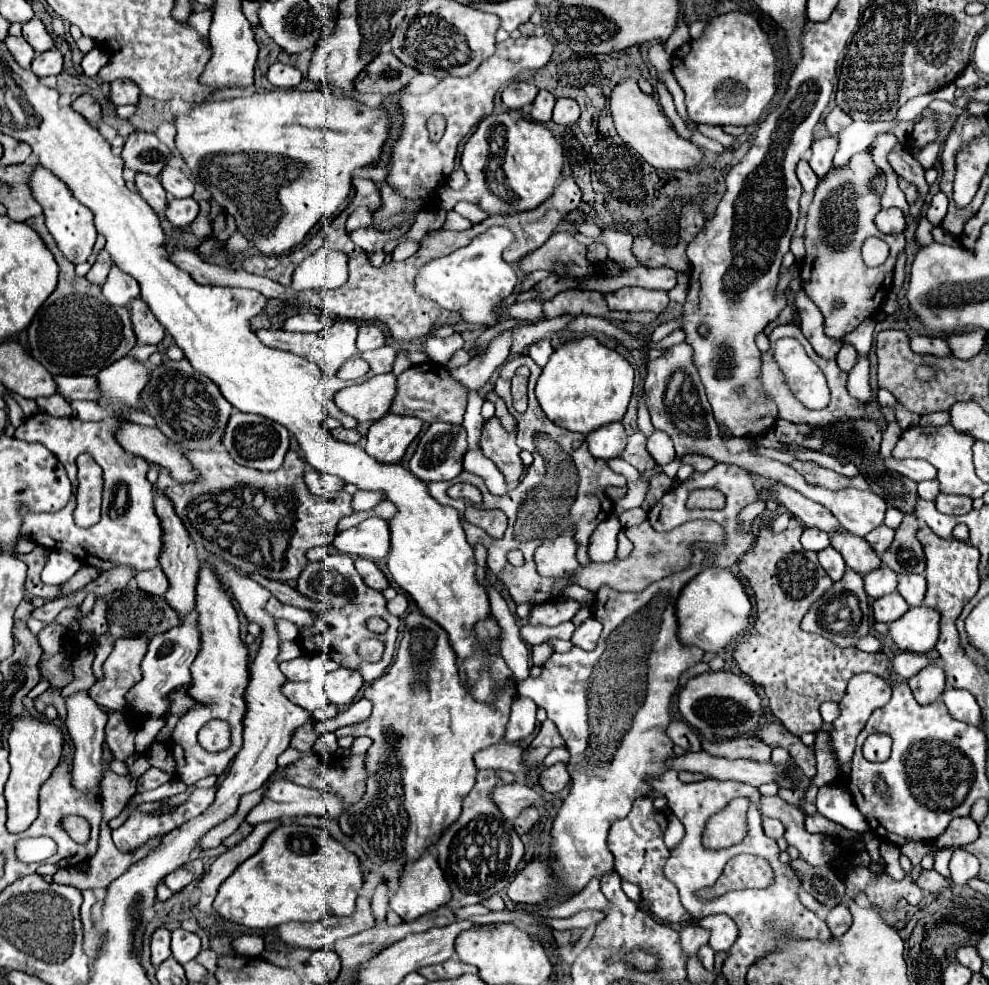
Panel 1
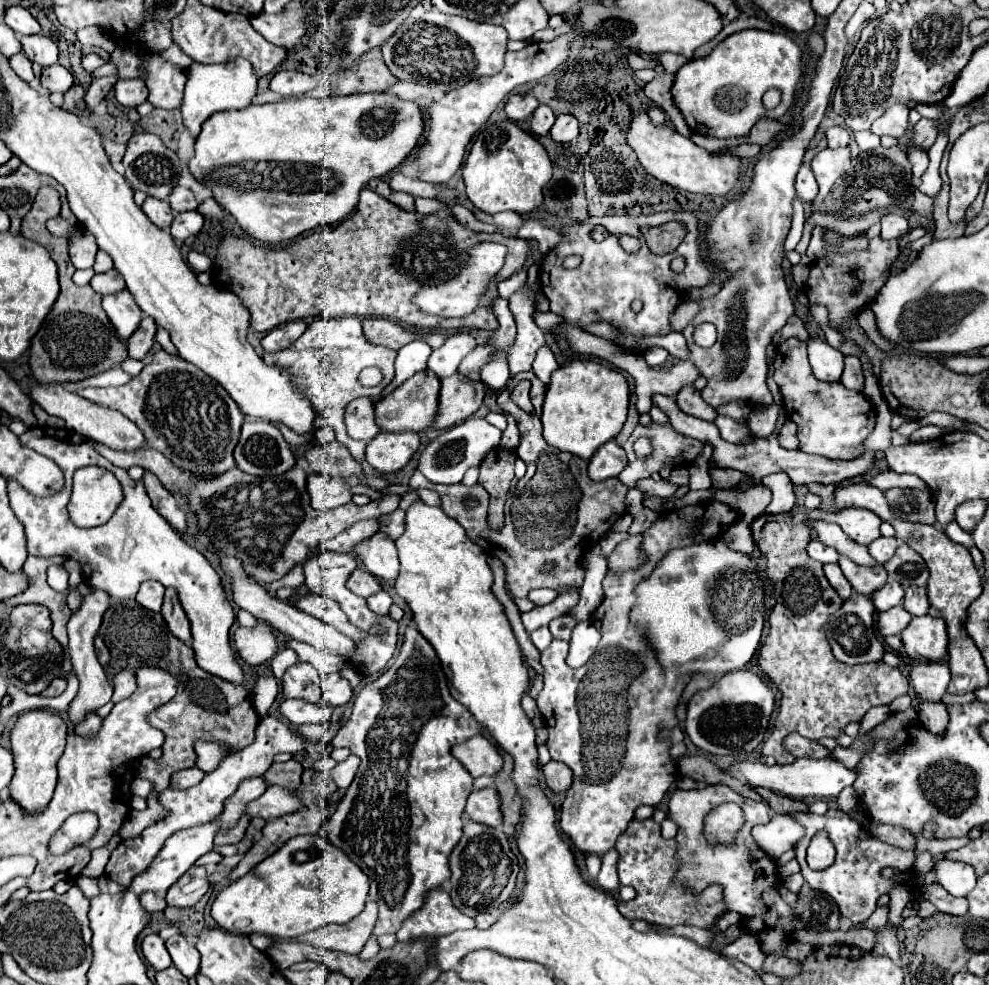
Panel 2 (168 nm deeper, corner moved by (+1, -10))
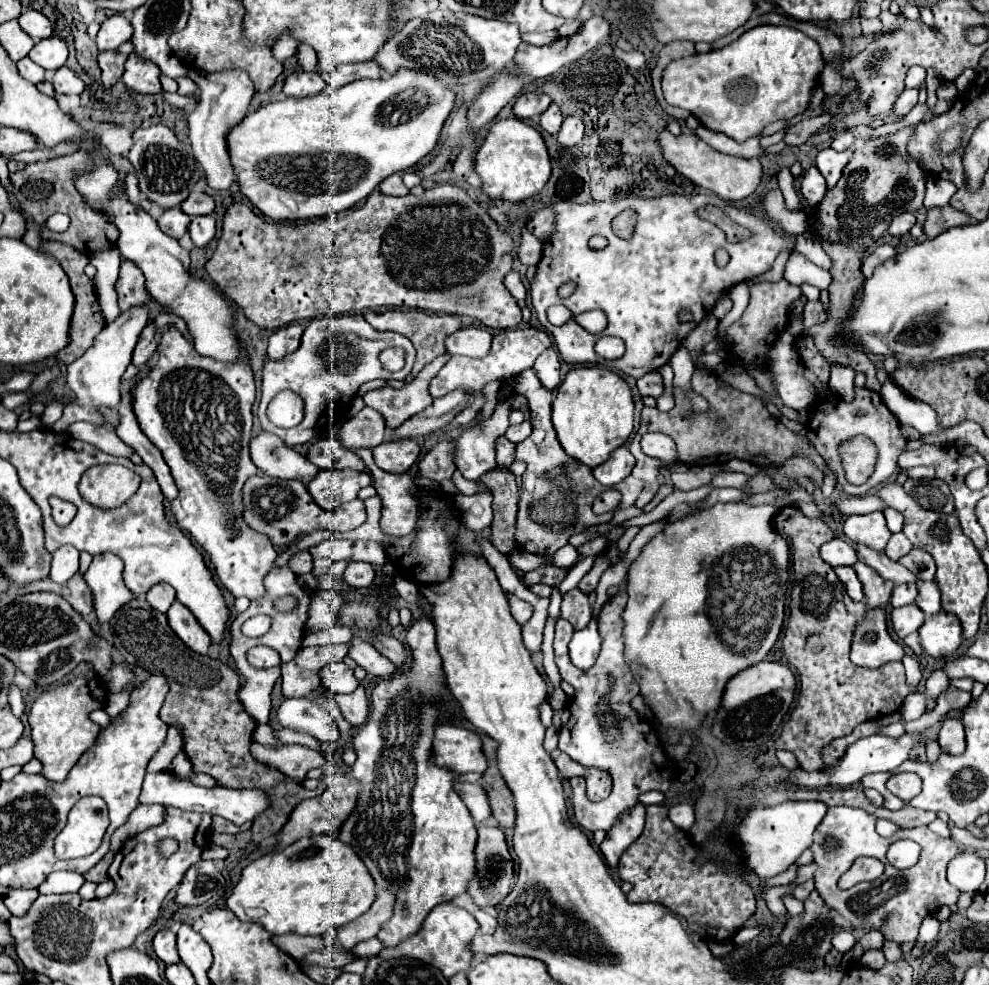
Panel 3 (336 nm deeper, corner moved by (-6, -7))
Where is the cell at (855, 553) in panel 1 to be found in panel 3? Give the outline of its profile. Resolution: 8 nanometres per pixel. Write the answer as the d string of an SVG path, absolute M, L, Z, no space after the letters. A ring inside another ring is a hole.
M858 560L854 564L854 570L856 570L860 582L864 584L864 596L866 596L868 606L870 608L882 608L882 606L886 606L888 600L890 600L894 584L886 582L884 578L880 578L880 574L876 570L872 570L870 566L866 566L862 560Z

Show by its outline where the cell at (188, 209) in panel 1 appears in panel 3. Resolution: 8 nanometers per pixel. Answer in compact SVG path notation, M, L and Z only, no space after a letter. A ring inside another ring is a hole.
M214 216L192 218L188 234L190 234L194 246L198 246L198 248L206 246L216 236L216 220L214 220Z

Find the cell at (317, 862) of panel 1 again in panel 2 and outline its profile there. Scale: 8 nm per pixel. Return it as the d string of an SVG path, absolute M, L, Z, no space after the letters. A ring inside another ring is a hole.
M299 835L289 839L279 851L255 865L247 875L243 875L233 885L225 887L213 901L211 917L217 925L235 935L261 933L275 939L297 939L307 931L319 929L329 923L349 923L357 917L367 899L369 877L353 865L353 861L335 845L321 839L319 835Z

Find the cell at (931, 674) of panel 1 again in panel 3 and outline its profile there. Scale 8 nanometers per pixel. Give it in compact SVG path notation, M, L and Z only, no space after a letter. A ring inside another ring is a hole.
M948 720L942 724L938 734L938 744L946 754L962 754L966 750L964 726L960 720Z

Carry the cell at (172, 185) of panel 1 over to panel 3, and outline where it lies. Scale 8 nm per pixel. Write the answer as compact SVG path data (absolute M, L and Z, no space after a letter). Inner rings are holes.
M192 192L184 202L182 202L182 210L194 218L194 216L204 216L204 214L212 214L214 212L214 200L208 194L202 192Z

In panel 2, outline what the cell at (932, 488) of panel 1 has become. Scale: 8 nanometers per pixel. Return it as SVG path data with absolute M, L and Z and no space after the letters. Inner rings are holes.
M956 521L949 523L943 530L955 543L961 543L961 545L965 545L965 547L971 547L971 545L973 545L971 535L969 535L967 531L961 531L961 527L959 527Z

